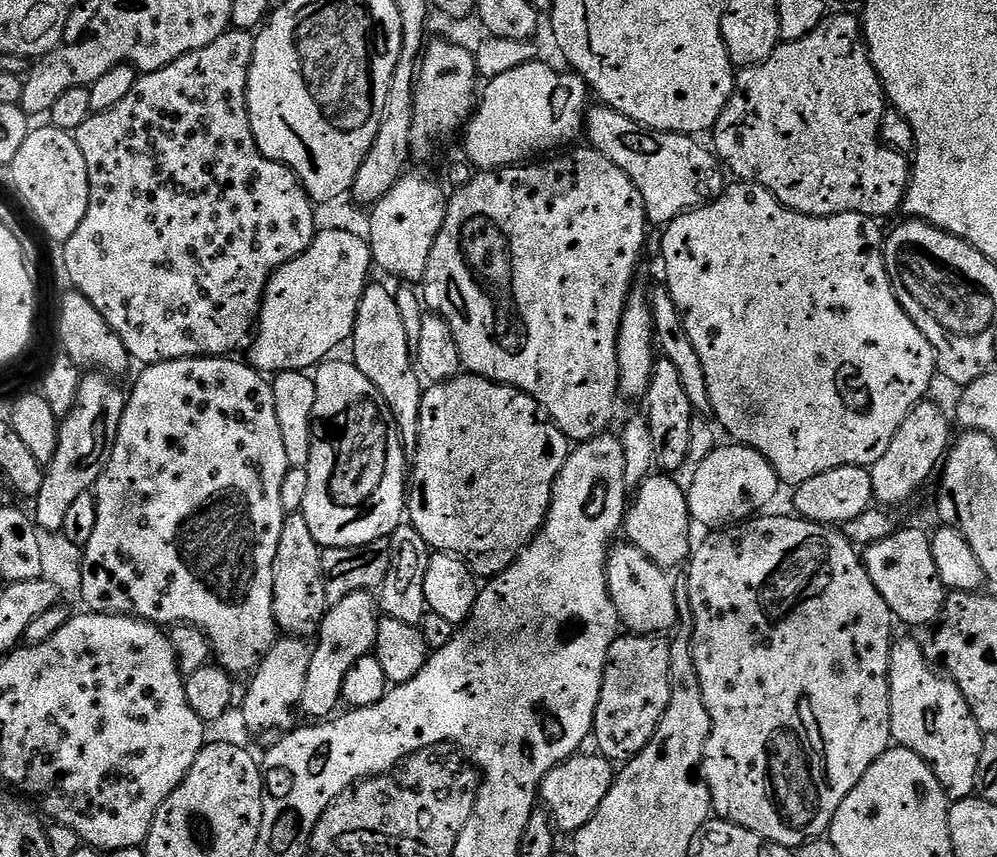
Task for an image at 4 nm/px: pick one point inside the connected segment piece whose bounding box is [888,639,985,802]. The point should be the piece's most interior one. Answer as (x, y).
(929, 716)

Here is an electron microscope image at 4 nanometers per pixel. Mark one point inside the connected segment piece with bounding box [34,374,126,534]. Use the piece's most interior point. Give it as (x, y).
(87, 435)

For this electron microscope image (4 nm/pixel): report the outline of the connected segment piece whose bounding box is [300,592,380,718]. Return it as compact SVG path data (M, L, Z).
M372 592L346 594L346 598L329 607L314 640L316 648L314 644L311 649L310 668L306 670L306 690L302 690L300 699L303 711L308 711L312 718L328 718L337 711L336 707L341 707L342 681L358 658L369 655L375 649L379 625L378 600Z

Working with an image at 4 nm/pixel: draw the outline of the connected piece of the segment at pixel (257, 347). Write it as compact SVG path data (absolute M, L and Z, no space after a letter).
M344 228L317 231L301 256L286 262L268 279L258 315L258 327L250 344L252 367L261 374L312 370L329 359L339 344L347 345L352 338L358 302L362 302L362 294L369 286L368 275L371 272L374 272L372 250L363 235L355 236Z

